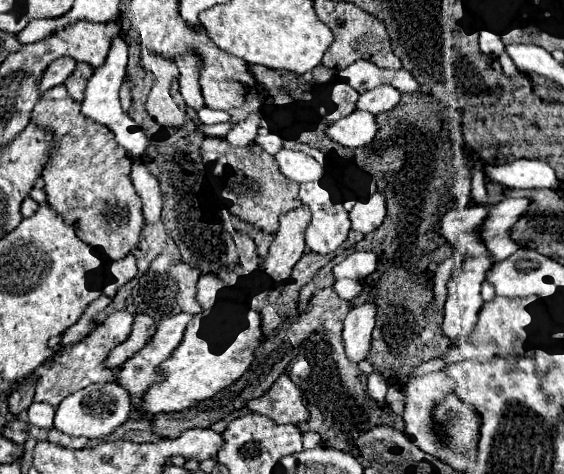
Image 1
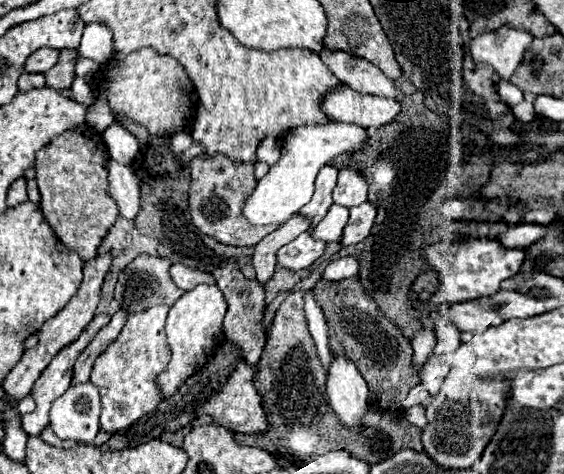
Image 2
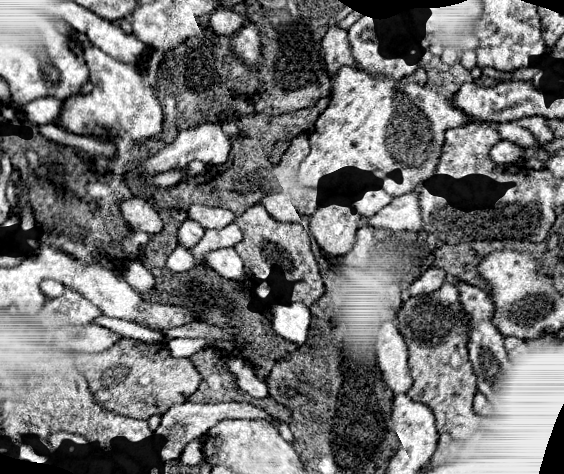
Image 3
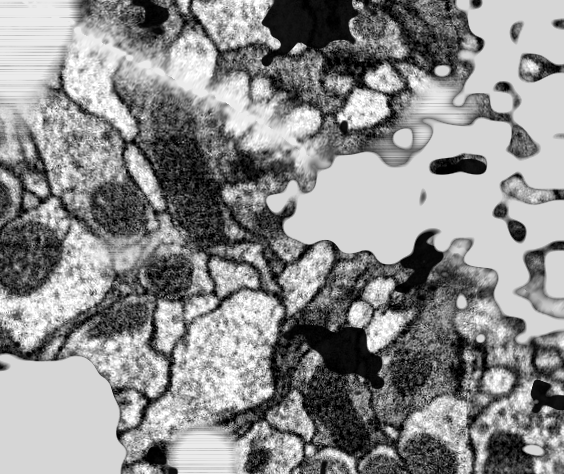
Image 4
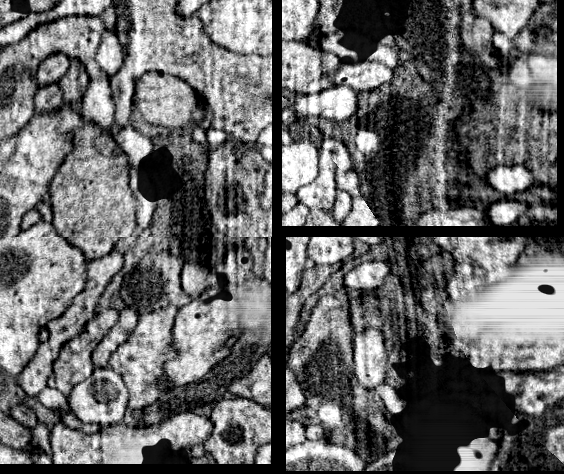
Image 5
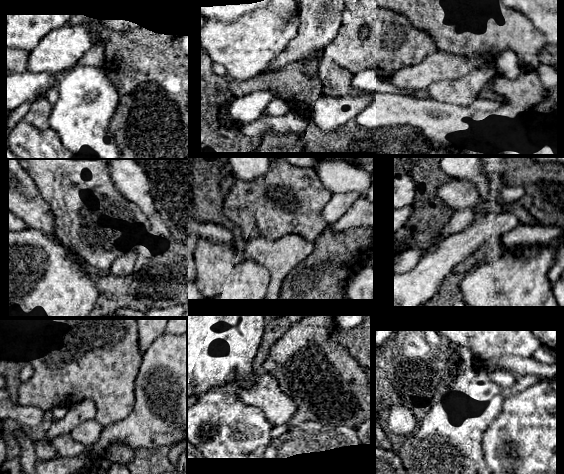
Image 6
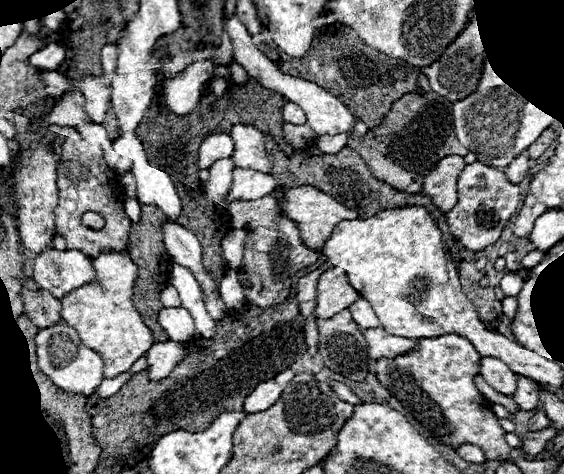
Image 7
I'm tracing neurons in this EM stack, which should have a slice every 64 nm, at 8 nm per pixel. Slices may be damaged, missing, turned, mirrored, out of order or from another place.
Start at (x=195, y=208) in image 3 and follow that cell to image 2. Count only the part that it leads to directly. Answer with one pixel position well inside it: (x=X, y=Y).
(x=362, y=218)

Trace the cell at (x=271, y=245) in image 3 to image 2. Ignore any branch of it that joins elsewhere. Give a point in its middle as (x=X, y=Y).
(x=218, y=190)

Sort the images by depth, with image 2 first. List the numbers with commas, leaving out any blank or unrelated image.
2, 5, 1, 4, 7, 6, 3

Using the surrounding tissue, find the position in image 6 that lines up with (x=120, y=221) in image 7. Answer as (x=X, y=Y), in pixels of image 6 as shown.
(x=361, y=59)

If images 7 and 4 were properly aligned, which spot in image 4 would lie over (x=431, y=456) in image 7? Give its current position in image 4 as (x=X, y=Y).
(x=52, y=315)

